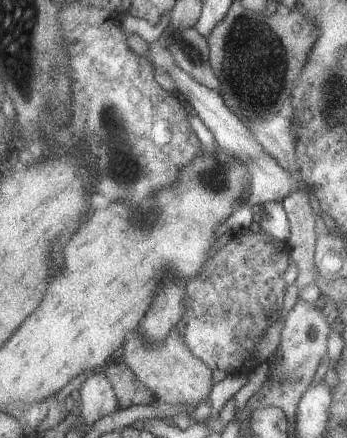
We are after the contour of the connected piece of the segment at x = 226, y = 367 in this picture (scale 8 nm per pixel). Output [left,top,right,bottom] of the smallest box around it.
[175,229,290,374]

